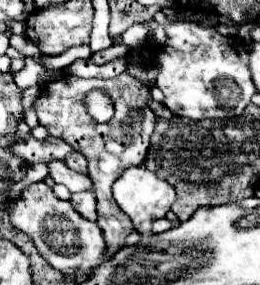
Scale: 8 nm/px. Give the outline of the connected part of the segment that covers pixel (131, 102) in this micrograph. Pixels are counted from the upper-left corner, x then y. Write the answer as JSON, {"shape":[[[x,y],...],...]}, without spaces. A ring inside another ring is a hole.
{"shape":[[[123,73],[115,79],[105,79],[105,81],[63,75],[63,77],[55,79],[53,83],[41,87],[41,95],[35,103],[37,117],[39,117],[41,125],[49,131],[49,135],[61,137],[63,141],[73,145],[73,149],[83,153],[89,163],[89,177],[95,183],[95,195],[97,195],[97,213],[99,213],[97,225],[101,227],[101,231],[105,235],[109,255],[117,253],[123,247],[125,237],[133,231],[129,217],[125,217],[125,213],[119,209],[119,205],[115,203],[115,199],[111,195],[111,185],[115,183],[115,179],[119,179],[119,175],[127,167],[145,163],[149,139],[155,131],[155,113],[153,113],[153,109],[149,109],[151,101],[153,99],[151,99],[149,85],[137,81],[129,73]],[[97,87],[105,89],[115,101],[115,115],[111,121],[107,121],[103,125],[95,123],[87,115],[85,105],[83,105],[83,97],[91,89],[97,89]]]}

